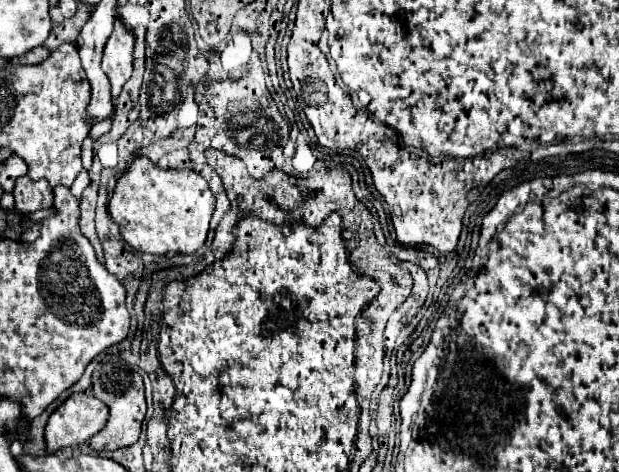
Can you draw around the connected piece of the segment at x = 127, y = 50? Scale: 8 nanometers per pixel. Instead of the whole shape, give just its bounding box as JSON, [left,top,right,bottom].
[102,20,136,98]

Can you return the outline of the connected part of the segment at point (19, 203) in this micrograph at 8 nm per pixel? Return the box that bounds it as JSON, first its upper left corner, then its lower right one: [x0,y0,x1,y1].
[14,176,54,212]

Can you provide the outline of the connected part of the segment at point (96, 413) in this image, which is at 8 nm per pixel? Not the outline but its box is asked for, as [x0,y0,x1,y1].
[46,392,108,452]

